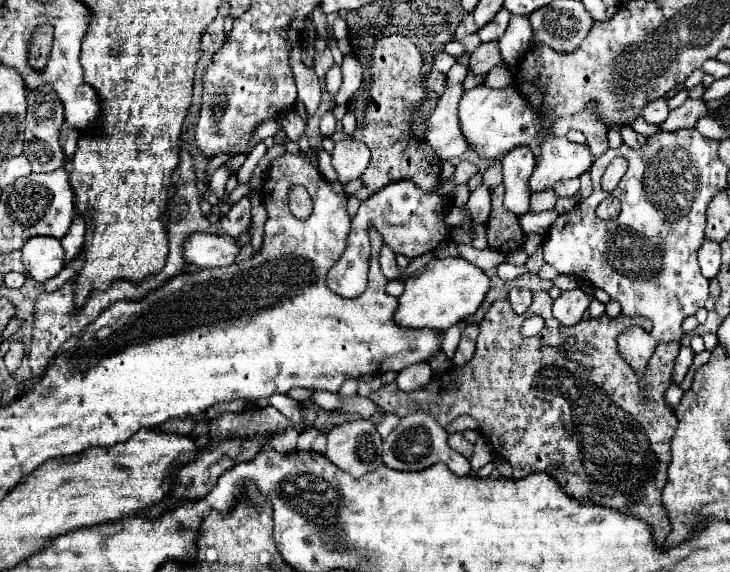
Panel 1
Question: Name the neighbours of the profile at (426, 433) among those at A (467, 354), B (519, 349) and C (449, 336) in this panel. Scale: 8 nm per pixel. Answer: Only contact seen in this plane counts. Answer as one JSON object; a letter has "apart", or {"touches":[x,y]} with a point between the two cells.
{"A":"apart","B":{"touches":[426,412]},"C":"apart"}

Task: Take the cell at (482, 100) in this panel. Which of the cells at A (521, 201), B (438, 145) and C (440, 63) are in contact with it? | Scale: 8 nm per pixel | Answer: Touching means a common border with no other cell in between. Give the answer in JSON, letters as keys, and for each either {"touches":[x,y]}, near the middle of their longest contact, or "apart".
{"A":{"touches":[521,146]},"B":{"touches":[459,122]},"C":"apart"}

